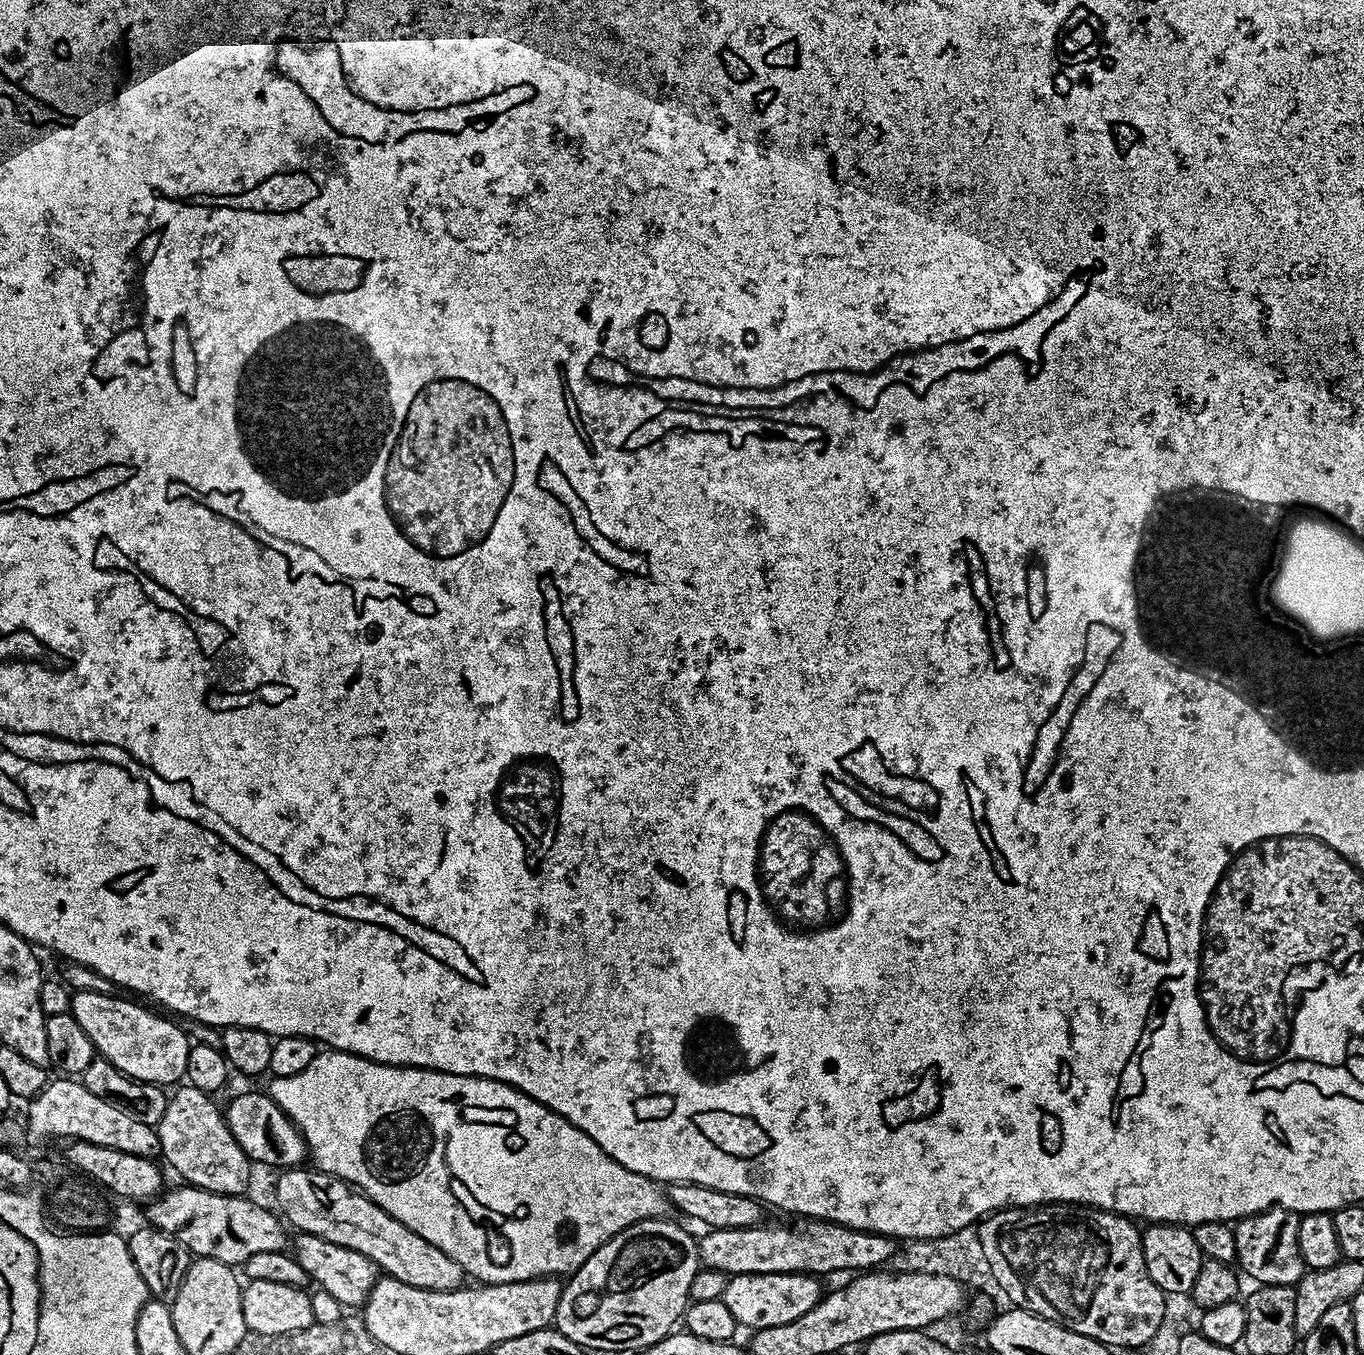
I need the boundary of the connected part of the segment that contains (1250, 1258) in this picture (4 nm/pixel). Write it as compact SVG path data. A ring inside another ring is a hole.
M1268 1208L1254 1216L1245 1216L1235 1221L1235 1263L1245 1277L1257 1280L1257 1285L1295 1286L1304 1277L1305 1266L1302 1250L1298 1250L1298 1226L1300 1216L1284 1208ZM1248 1275L1248 1276L1247 1276Z

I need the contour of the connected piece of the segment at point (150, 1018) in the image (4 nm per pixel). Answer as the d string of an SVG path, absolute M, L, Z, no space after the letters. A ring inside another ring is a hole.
M72 992L72 1016L86 1030L92 1047L103 1059L109 1060L115 1068L122 1070L135 1080L147 1084L176 1086L186 1077L186 1058L190 1047L190 1036L175 1024L175 1019L153 1010L143 1008L135 999L123 1000L120 994L107 996L97 992ZM164 1015L164 1016L159 1016ZM172 1019L172 1020L167 1020Z

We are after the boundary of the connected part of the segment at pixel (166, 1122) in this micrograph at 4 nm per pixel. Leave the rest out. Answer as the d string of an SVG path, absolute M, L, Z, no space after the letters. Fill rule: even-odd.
M180 1086L171 1093L162 1122L155 1125L160 1139L160 1156L163 1163L181 1176L185 1185L217 1192L223 1196L243 1196L249 1190L253 1161L234 1142L222 1108L215 1104L209 1093L191 1086Z

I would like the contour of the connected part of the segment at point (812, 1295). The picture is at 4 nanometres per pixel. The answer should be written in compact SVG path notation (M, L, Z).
M787 1272L786 1274L738 1274L729 1276L724 1287L723 1301L726 1310L736 1319L741 1329L755 1330L769 1328L770 1326L783 1326L785 1322L794 1322L794 1318L802 1318L808 1310L814 1310L814 1306L822 1299L820 1292L821 1281L811 1274L803 1272Z

